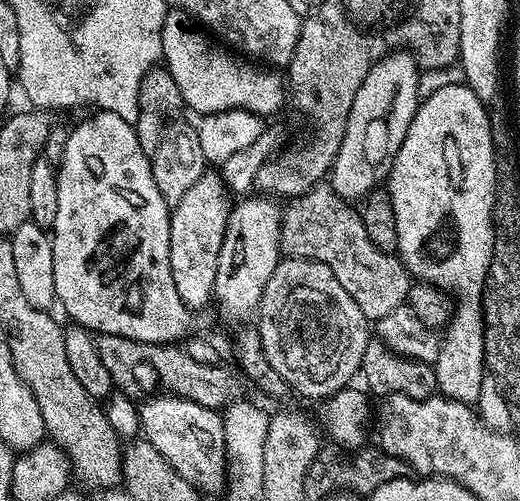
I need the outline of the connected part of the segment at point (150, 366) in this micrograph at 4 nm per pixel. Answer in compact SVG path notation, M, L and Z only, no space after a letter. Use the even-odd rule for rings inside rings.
M122 335L96 336L98 354L110 373L113 387L128 399L138 402L154 396L158 391L188 398L204 407L222 410L243 397L241 375L225 364L200 363L176 344L142 343Z

